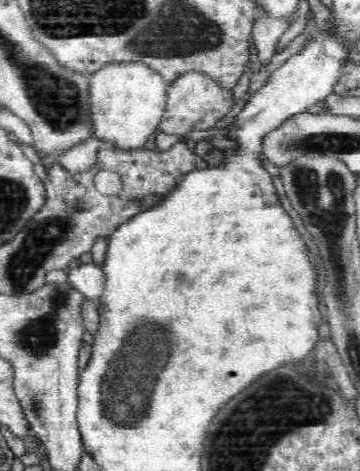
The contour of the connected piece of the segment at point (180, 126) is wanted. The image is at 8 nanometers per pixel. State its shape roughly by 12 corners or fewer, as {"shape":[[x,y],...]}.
{"shape":[[188,74],[168,87],[160,131],[214,127],[232,93]]}

